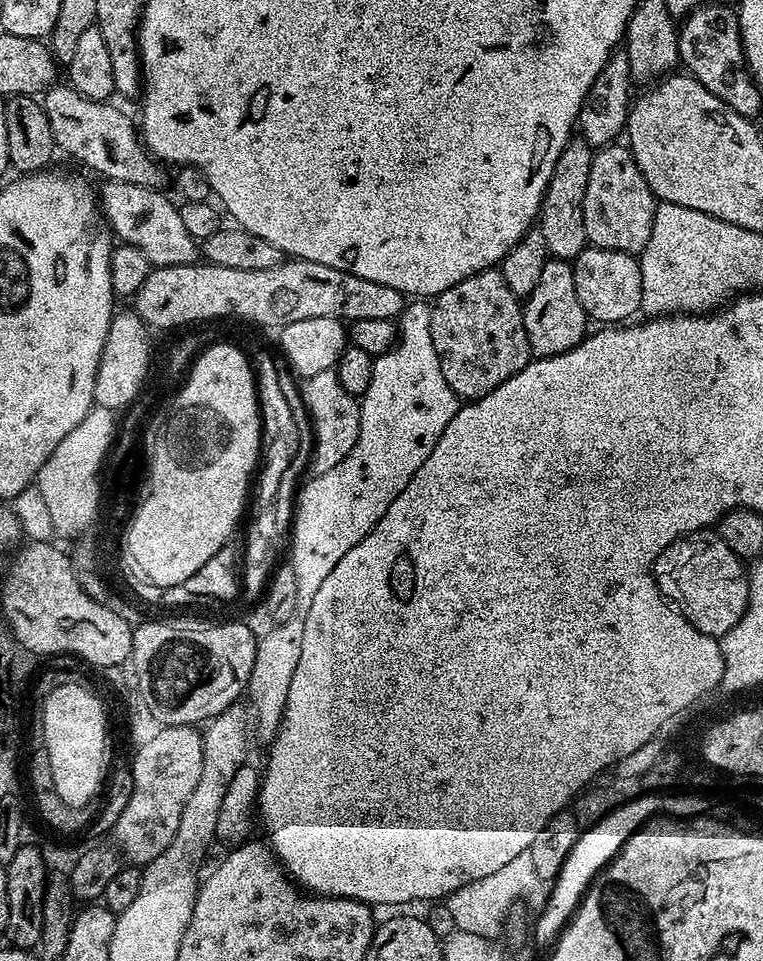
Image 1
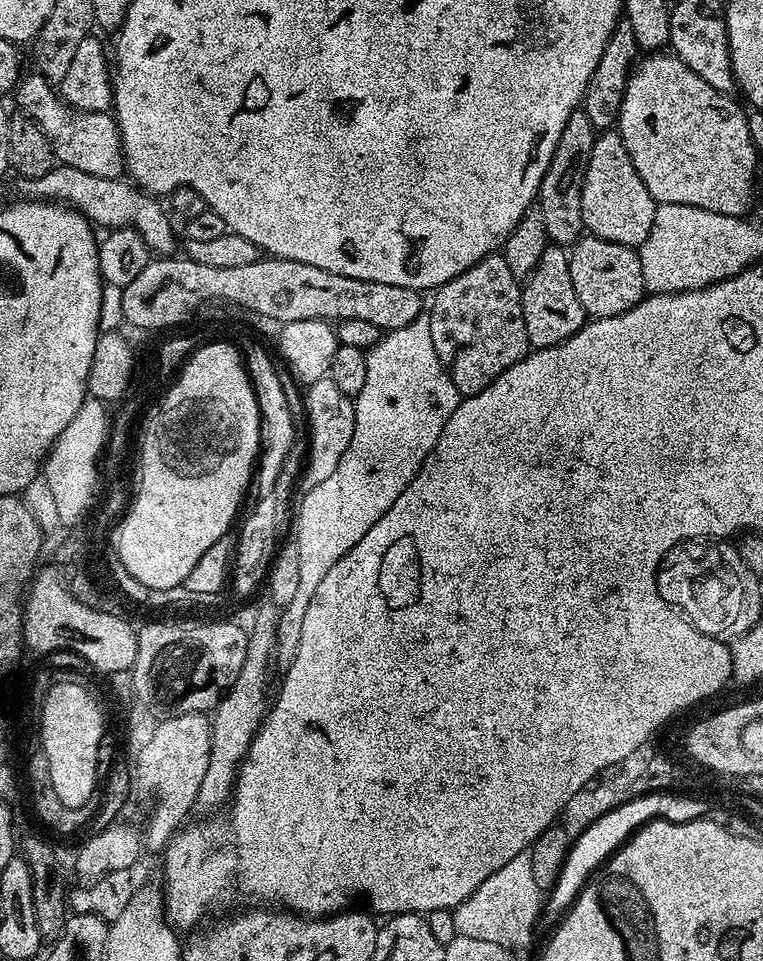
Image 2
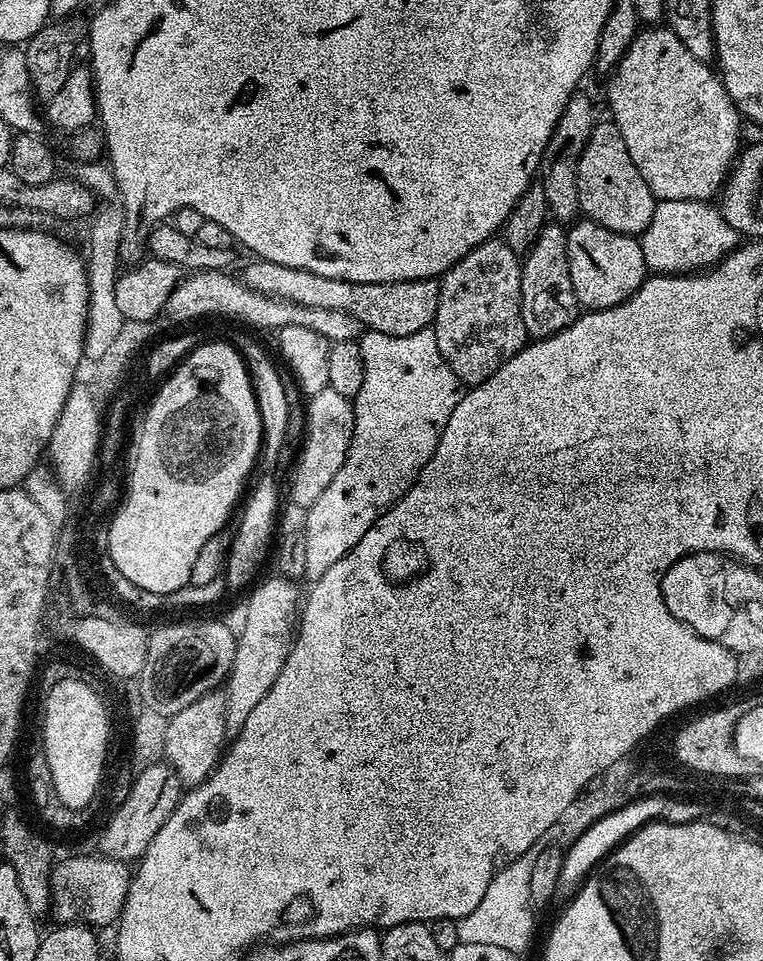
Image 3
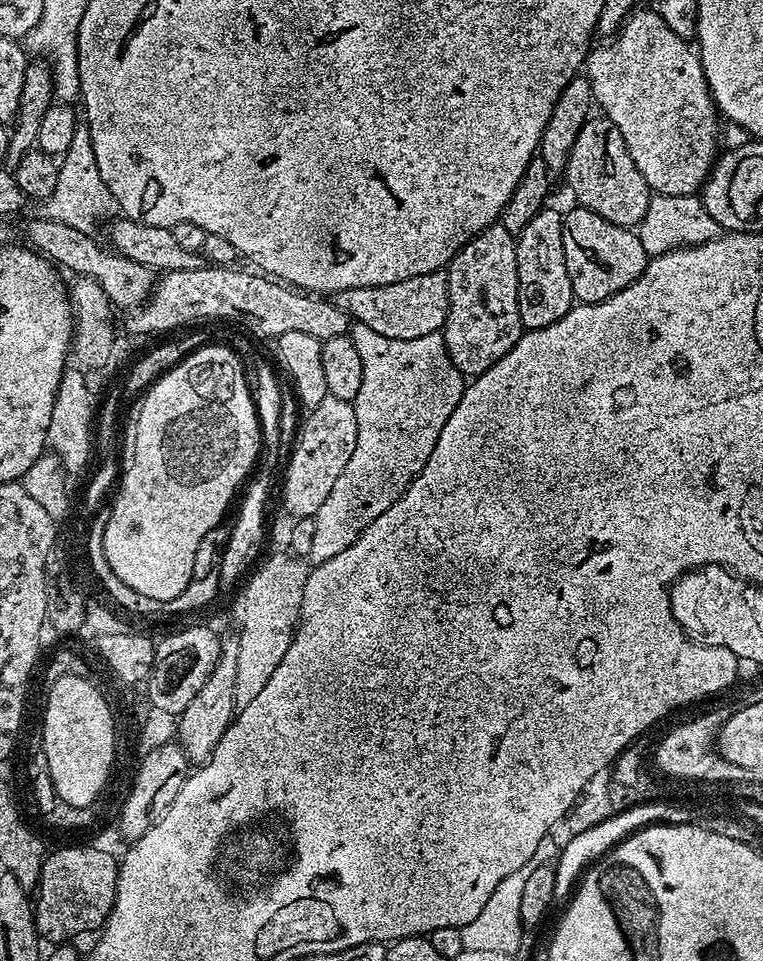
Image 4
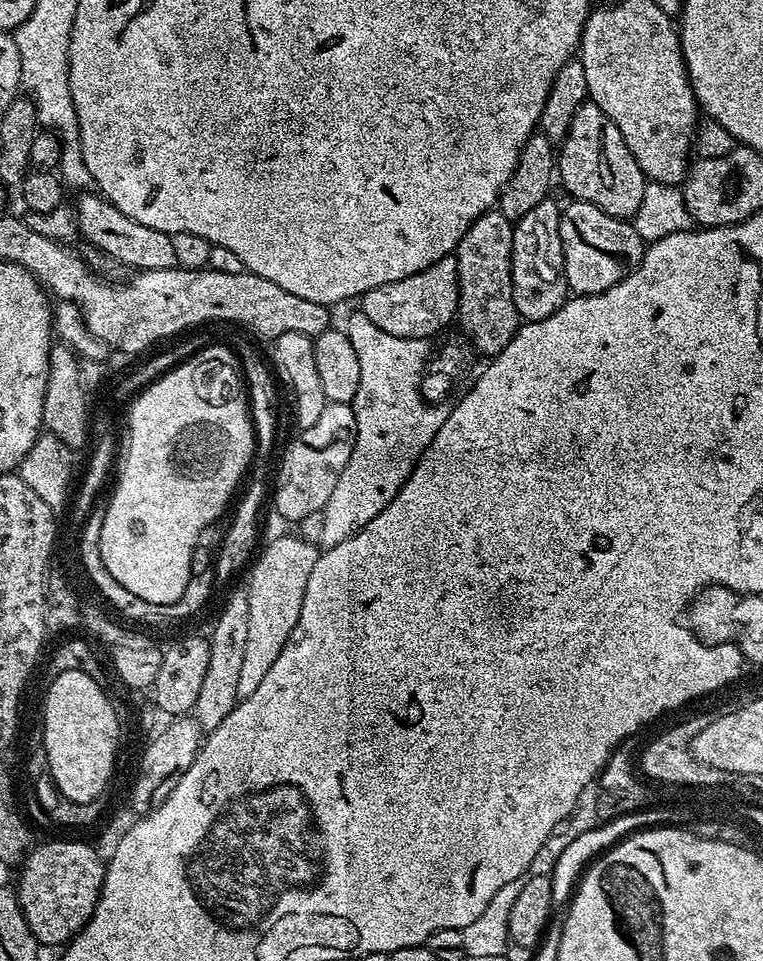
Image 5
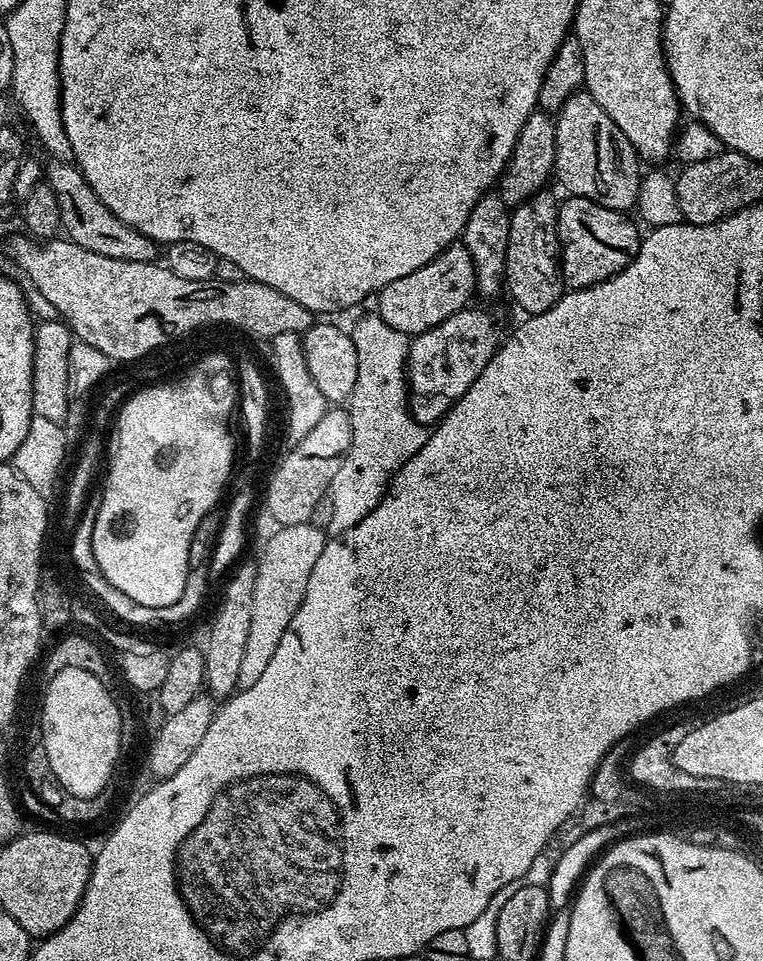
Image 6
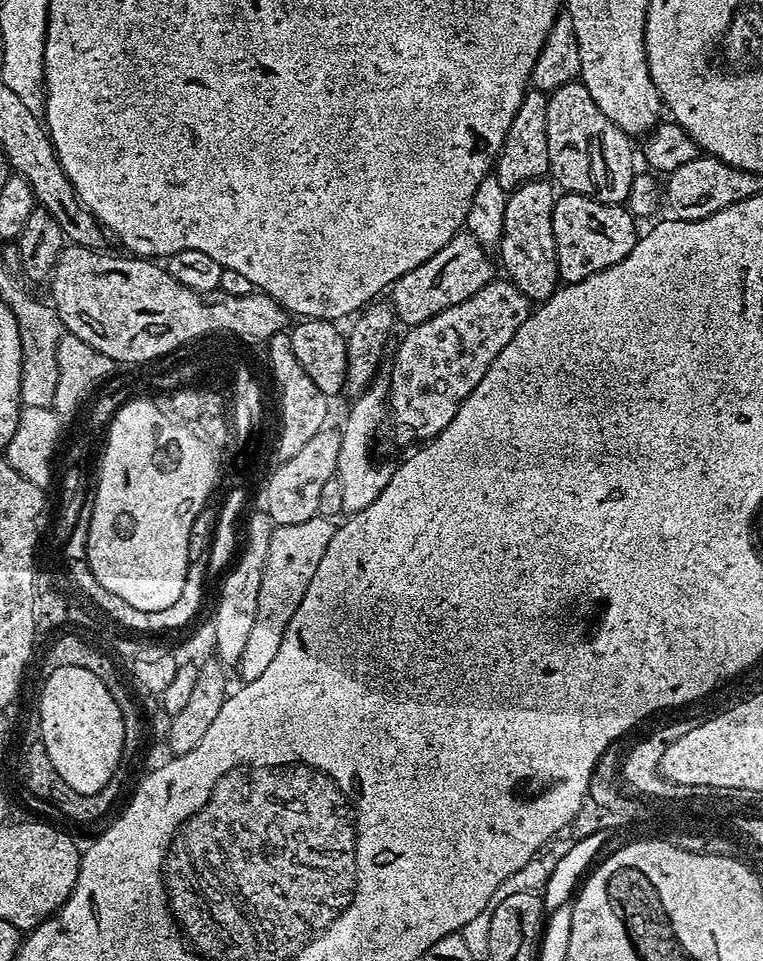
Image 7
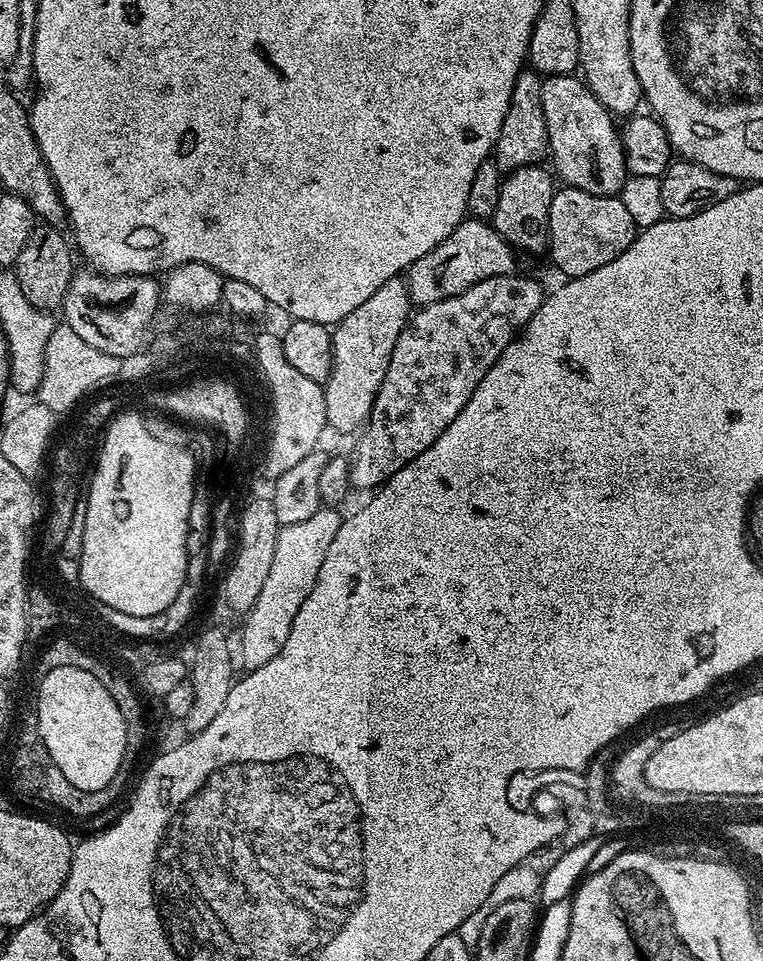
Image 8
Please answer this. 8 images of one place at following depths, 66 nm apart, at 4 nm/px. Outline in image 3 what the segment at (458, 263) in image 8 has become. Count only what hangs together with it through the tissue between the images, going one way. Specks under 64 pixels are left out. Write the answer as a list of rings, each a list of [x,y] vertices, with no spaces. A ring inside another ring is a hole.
[[[259,258],[242,273],[247,288],[273,296],[286,302],[294,302],[298,306],[319,306],[325,310],[342,310],[350,314],[350,318],[358,318],[358,322],[369,332],[381,332],[391,336],[418,334],[418,330],[429,327],[438,310],[439,283],[431,280],[407,280],[406,282],[346,282],[340,278],[322,278],[320,274],[310,274],[308,270],[298,270],[290,266],[278,266],[276,262],[266,262]]]

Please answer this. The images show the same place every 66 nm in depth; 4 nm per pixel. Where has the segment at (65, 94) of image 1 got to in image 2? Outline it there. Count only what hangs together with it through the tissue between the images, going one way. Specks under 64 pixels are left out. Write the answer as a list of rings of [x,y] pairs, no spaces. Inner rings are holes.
[[[25,75],[14,89],[16,104],[20,107],[17,109],[30,117],[42,130],[42,134],[46,134],[53,157],[59,163],[74,166],[74,170],[86,170],[86,174],[94,174],[98,178],[114,180],[123,177],[126,172],[124,147],[115,115],[72,108],[45,76],[31,75]]]

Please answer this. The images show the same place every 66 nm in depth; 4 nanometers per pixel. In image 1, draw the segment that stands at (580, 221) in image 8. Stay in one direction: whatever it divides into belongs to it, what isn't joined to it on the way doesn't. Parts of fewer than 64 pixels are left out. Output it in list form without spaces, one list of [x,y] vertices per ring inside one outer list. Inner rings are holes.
[[[586,246],[576,255],[572,273],[578,302],[582,302],[582,310],[589,321],[596,323],[597,320],[600,326],[620,326],[631,321],[635,312],[641,311],[642,270],[633,253]]]

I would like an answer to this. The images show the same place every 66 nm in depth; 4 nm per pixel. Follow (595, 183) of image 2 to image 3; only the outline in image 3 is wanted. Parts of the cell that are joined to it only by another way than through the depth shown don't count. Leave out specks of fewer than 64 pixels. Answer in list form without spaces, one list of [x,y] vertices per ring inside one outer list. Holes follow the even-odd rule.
[[[601,119],[592,128],[588,144],[582,150],[578,162],[578,202],[580,212],[598,226],[614,230],[618,234],[639,238],[654,218],[657,199],[650,186],[638,174],[638,166],[630,162],[630,150],[622,142],[622,130],[611,119]]]

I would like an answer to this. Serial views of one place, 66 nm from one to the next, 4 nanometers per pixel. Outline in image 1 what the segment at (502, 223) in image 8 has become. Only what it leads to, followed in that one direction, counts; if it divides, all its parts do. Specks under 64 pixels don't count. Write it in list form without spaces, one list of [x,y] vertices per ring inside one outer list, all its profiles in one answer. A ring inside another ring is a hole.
[[[555,258],[545,260],[538,286],[534,286],[522,307],[526,338],[530,342],[533,357],[566,354],[566,350],[578,346],[589,335],[590,321],[582,310],[582,302],[578,302],[578,290],[574,290],[574,274],[569,261]]]

